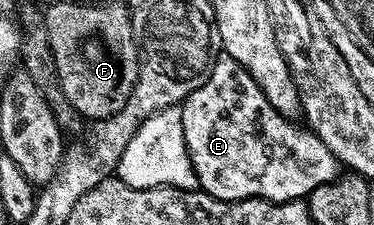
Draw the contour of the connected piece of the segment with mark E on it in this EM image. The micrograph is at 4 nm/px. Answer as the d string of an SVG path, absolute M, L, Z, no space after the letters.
M222 56L214 63L214 67L210 73L206 75L204 84L200 84L200 88L196 88L188 95L186 101L181 103L182 123L184 124L184 142L188 148L188 154L192 160L192 166L198 177L198 184L203 194L210 194L216 200L224 200L225 202L239 202L245 198L263 198L269 202L293 202L295 200L305 199L316 188L320 188L324 184L333 182L340 174L340 163L336 156L332 154L321 143L320 139L309 128L294 126L291 119L286 118L280 112L276 112L276 108L272 108L272 104L268 104L268 100L264 96L264 92L260 92L260 88L256 84L256 80L252 80L252 76L244 69L236 60Z

